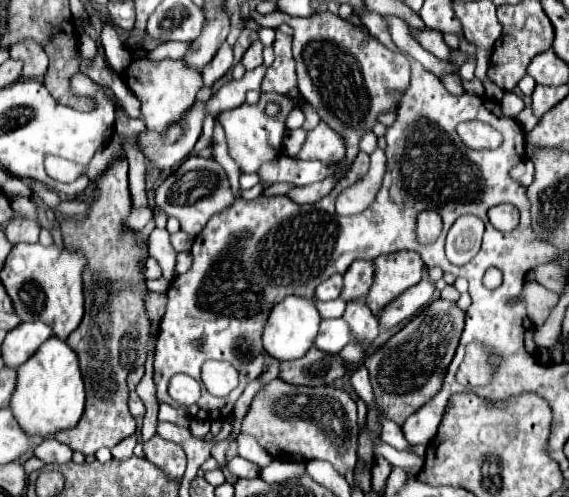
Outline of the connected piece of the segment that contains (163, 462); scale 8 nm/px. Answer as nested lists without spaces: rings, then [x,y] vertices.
[[[152,436],[148,442],[144,442],[144,452],[146,452],[146,458],[158,468],[162,468],[168,476],[182,478],[186,470],[186,454],[182,446],[168,442],[160,436]]]

